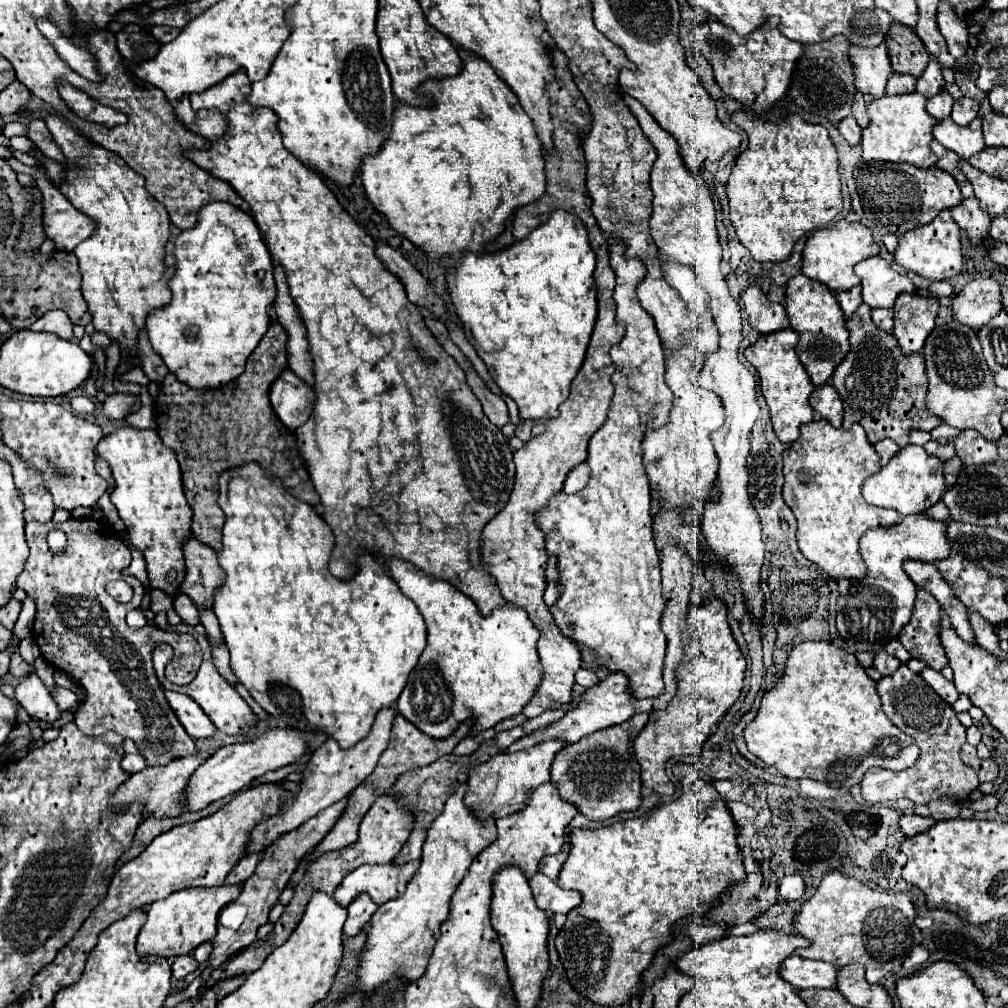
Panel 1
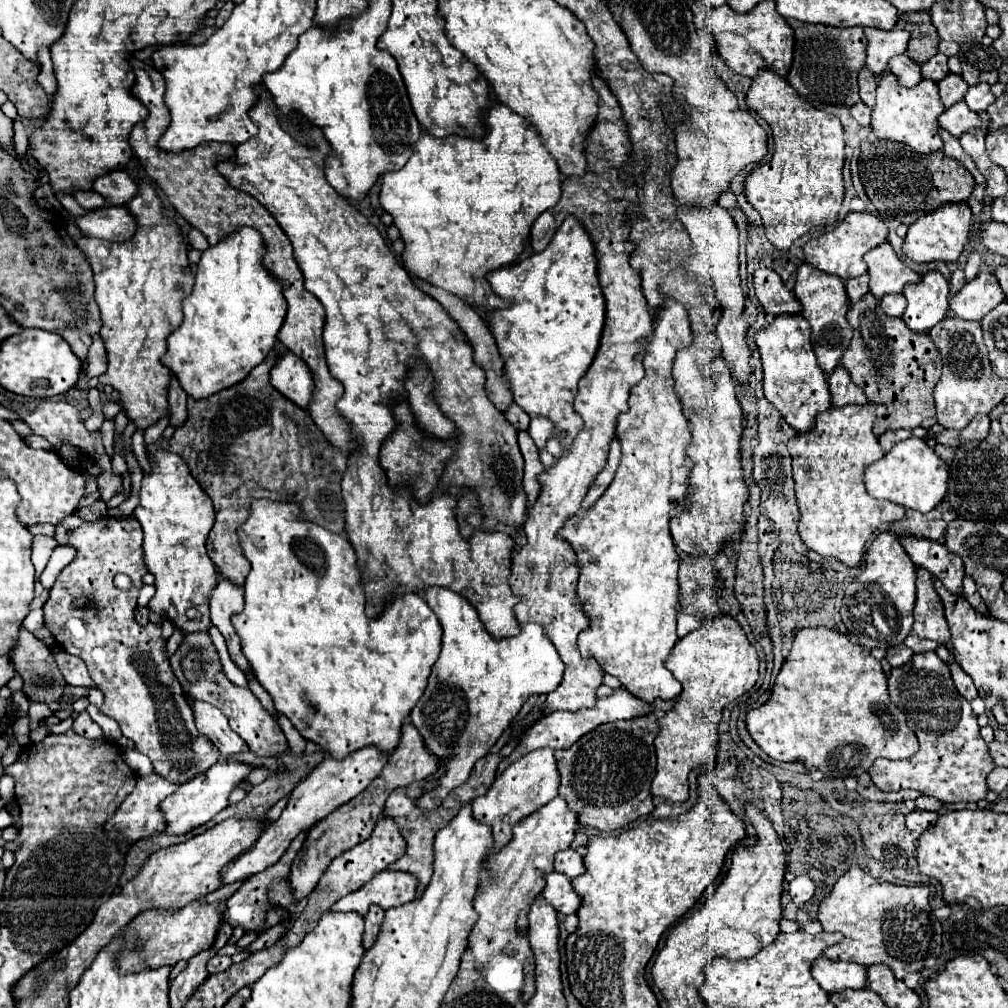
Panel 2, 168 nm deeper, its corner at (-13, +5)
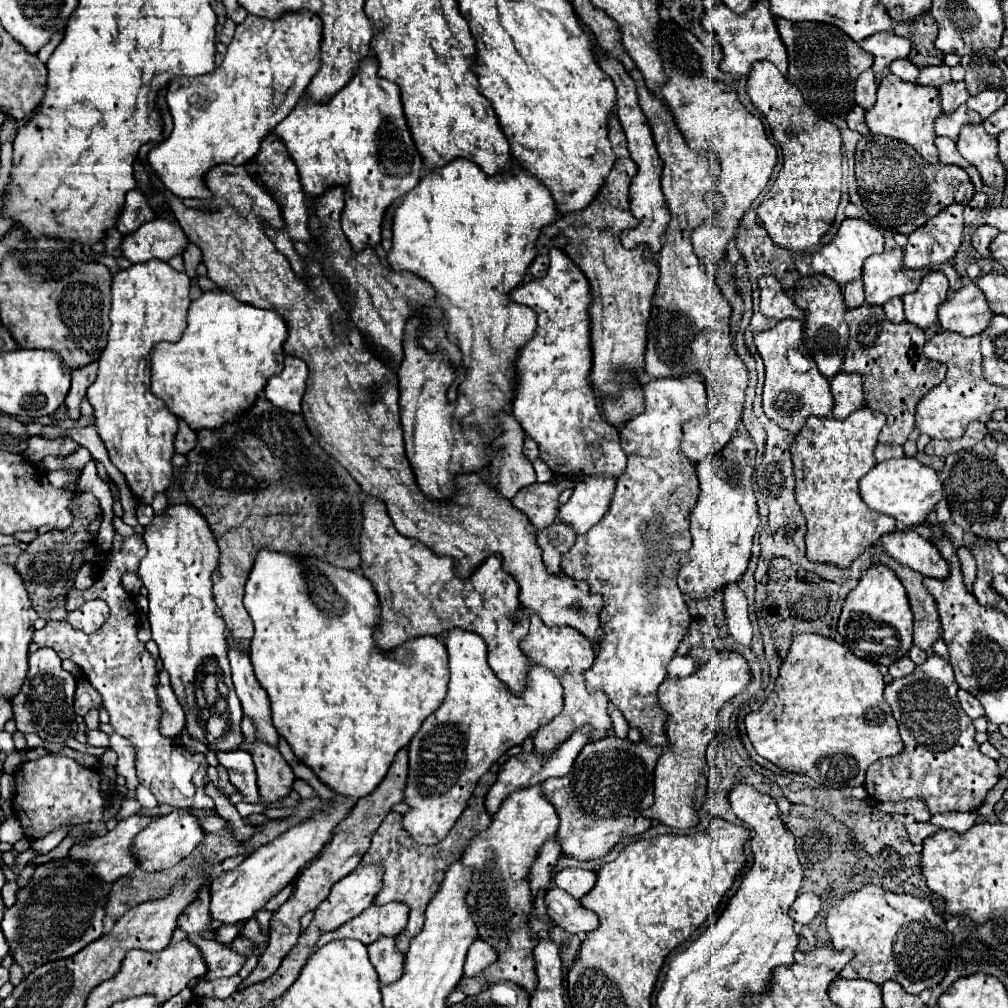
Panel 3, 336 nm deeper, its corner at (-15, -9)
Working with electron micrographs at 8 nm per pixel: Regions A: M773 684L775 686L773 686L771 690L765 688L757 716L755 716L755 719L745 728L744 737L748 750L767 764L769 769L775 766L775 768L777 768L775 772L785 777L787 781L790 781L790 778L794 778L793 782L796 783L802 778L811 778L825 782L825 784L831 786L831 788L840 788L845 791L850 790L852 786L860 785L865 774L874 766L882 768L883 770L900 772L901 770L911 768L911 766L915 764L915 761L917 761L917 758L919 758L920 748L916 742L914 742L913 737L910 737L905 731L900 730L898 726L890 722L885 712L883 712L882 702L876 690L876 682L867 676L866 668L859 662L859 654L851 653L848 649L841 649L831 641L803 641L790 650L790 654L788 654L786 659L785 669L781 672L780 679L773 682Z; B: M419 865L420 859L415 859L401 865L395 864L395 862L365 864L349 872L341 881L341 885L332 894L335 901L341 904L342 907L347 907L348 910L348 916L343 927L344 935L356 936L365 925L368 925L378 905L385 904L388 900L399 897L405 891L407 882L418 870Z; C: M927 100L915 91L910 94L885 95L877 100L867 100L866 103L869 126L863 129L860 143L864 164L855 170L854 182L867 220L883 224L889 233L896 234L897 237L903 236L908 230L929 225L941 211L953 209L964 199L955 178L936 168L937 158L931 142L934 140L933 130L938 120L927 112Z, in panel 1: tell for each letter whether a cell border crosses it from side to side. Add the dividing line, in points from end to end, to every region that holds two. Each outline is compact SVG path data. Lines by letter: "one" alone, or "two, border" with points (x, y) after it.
A: one
B: two, border (377, 905), (365, 892), (360, 892), (345, 906)
C: two, border (864, 163), (878, 160), (911, 163), (924, 168), (935, 166)

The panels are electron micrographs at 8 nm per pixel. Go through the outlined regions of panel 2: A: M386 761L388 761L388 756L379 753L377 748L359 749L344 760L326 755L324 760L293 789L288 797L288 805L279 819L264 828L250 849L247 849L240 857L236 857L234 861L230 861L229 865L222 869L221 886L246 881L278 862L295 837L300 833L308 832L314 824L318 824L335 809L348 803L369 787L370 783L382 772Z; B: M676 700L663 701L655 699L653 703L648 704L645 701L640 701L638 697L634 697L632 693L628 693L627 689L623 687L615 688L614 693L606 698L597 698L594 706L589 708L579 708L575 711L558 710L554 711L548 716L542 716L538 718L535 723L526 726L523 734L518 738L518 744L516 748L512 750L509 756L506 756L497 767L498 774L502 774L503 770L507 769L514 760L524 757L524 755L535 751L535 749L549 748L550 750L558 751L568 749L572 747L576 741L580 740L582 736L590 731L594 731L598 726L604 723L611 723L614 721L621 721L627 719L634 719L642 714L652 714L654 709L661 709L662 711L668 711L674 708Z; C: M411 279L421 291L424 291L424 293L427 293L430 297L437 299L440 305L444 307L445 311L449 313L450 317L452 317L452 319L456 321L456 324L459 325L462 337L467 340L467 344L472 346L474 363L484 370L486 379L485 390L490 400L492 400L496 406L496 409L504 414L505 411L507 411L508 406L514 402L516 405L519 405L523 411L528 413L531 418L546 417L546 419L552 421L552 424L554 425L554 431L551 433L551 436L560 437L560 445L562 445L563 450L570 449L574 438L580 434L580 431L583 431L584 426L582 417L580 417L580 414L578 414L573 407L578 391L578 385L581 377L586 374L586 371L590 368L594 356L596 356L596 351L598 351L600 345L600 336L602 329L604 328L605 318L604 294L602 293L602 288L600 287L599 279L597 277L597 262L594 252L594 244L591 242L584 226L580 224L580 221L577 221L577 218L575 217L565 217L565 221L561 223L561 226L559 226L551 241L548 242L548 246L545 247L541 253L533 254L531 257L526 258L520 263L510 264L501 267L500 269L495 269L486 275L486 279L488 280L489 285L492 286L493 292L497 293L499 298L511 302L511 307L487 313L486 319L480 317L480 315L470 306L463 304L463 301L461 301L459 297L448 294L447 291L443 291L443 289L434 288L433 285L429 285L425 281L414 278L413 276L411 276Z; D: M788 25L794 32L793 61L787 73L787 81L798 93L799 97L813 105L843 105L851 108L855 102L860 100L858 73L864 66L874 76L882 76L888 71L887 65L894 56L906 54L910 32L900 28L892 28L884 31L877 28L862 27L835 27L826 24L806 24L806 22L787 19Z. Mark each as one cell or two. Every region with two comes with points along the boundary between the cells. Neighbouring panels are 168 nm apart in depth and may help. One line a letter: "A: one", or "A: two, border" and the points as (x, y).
A: one
B: one
C: two, border (486, 319), (504, 364), (504, 378), (510, 385), (513, 401)
D: two, border (863, 28), (863, 35), (866, 40), (865, 65)

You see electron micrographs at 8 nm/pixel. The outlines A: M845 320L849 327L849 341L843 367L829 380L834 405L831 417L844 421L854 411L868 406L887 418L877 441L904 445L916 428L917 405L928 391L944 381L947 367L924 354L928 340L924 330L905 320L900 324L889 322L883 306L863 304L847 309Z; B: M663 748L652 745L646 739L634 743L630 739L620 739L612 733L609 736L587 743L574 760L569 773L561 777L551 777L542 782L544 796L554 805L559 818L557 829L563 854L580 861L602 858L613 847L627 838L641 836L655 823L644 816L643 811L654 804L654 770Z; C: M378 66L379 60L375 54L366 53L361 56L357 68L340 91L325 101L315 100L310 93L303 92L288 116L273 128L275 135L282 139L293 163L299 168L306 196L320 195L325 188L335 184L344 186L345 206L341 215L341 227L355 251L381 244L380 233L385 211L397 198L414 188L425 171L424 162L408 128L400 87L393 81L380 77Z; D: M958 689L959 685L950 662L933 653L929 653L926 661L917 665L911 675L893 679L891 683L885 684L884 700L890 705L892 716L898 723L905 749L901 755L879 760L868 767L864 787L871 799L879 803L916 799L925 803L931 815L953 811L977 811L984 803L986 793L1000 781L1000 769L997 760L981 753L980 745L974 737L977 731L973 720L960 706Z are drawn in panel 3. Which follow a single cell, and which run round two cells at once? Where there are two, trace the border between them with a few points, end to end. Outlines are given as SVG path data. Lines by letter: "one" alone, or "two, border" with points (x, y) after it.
A: two, border (840, 370), (857, 372), (859, 374), (867, 405)
B: one
C: one
D: one

